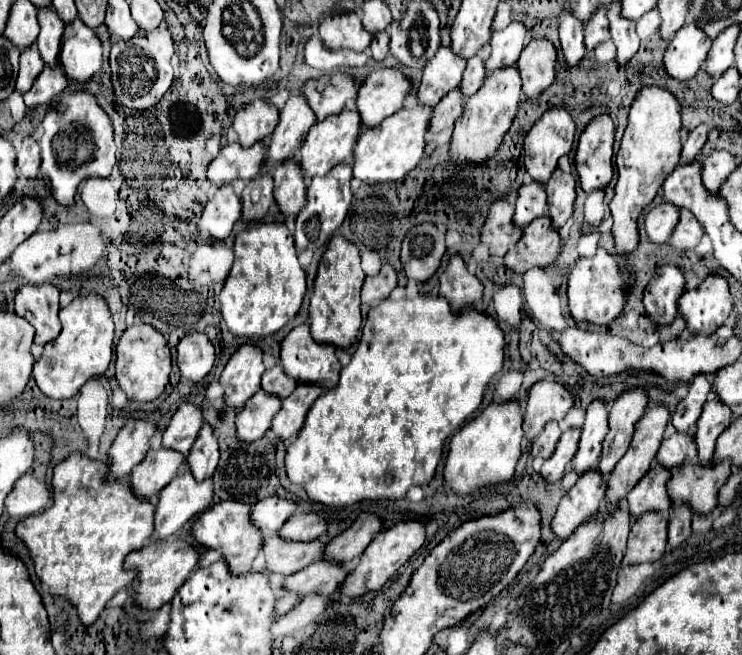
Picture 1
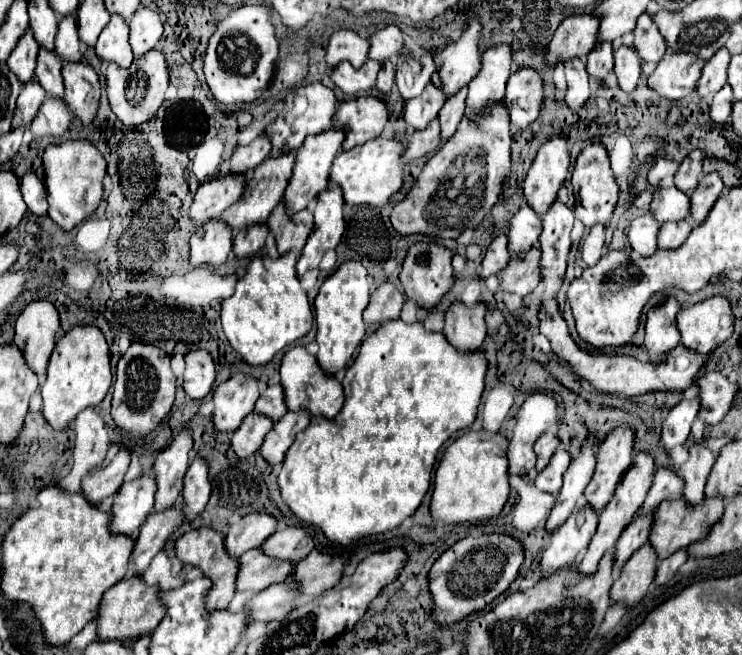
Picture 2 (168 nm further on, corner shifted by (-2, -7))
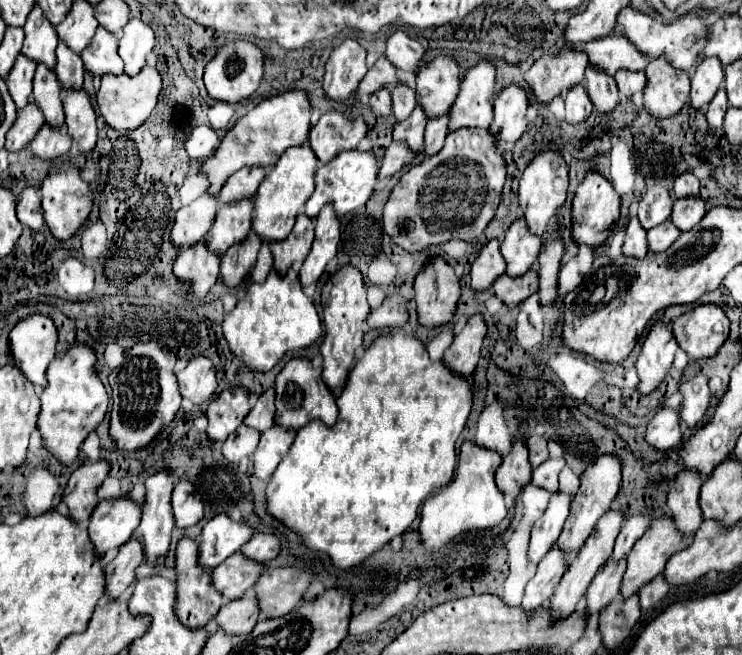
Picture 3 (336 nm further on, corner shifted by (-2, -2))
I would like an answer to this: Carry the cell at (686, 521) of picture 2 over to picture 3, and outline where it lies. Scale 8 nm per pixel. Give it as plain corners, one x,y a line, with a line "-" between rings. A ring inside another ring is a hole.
662,517
662,519
654,519
648,527
648,531
634,543
632,551
626,557
626,571
624,571
624,579
622,579
622,587
620,587
620,595
624,599
632,597
634,593
640,591
640,587
644,587
646,583
650,583
656,575
660,575
664,571
664,563
670,559
672,553
688,547
690,539
682,533
676,531
672,517

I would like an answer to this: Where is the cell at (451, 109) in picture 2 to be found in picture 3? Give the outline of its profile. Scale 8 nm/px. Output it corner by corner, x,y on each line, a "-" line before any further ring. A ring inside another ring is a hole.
448,115
430,121
426,131
424,131
424,149
422,149
422,153
426,157
438,153
442,149
442,145
444,145
446,135
448,135

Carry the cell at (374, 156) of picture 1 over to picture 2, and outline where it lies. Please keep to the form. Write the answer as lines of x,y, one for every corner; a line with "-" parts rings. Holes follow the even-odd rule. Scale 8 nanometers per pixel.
374,138
352,150
340,152
332,164
330,180
338,182
348,204
384,206
404,184
404,148
398,138

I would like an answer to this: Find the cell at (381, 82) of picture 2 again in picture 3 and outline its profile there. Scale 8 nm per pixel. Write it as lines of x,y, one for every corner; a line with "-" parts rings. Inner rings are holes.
388,89
376,91
376,93
370,97
370,107
372,107
372,111
374,111
378,117
388,117
388,115
392,113
390,91
388,91

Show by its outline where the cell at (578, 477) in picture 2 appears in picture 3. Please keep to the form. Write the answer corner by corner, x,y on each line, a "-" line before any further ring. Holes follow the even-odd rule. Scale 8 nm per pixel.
554,493
550,499
548,509
544,515
532,525
530,543
528,543
528,561
532,565
538,565
540,559
554,547
554,543
560,537
560,531
564,529
564,521
568,517
570,509
570,497
562,493

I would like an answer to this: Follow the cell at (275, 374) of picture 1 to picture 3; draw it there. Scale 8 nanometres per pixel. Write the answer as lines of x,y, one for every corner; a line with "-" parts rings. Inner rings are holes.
266,389
260,397
258,397
258,401
256,401
256,405
254,405
254,409
248,413
248,417
244,419
244,425
248,425
248,427
254,427
256,431
266,431
268,427
272,427
272,423
274,423
274,389

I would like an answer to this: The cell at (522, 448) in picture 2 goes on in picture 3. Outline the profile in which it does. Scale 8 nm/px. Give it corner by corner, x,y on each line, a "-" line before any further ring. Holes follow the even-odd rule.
518,435
512,451
504,457
502,465
496,471
496,485
500,487
500,491
512,499
516,499
516,495
520,493
520,489
530,483
530,471
532,465
528,461
528,449
524,445
526,437

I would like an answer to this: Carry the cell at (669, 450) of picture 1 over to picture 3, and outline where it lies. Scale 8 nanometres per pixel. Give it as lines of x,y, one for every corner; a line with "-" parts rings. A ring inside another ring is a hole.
632,515
622,523
622,529
616,537
616,545
614,551
610,555
610,559
606,559
606,563
610,561
620,561
622,557
628,555
628,551
632,549
632,545
636,543
636,539
640,539
640,535
644,535
644,531
650,525
650,515

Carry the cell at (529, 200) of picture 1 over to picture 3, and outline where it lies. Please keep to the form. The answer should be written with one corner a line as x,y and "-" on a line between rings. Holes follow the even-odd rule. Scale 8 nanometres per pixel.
516,219
502,241
502,257
506,261
506,275
520,277
524,275
540,255
540,237
532,235
526,227
526,219

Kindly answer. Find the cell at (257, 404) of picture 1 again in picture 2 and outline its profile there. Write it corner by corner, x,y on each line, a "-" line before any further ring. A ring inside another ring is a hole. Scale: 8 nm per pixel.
252,412
244,418
244,424
232,434
232,448
240,458
248,458
250,454
260,450
260,444
264,436
270,432
272,420
268,416
260,416
258,412

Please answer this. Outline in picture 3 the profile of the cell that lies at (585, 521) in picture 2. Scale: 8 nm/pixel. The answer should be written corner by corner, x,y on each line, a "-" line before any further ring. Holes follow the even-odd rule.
562,549
548,551
548,555
538,563
536,575
526,585
526,593
520,603
522,609
526,613
532,613
538,607
544,607
548,603
548,599
552,597
552,593
564,573
566,573
564,551

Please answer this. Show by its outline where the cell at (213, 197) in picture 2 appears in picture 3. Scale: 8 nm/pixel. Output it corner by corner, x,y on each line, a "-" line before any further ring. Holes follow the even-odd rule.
204,193
194,203
178,209
174,227
170,231
172,245
178,249
184,249
188,245
200,243
212,225
216,207
218,207
218,199

